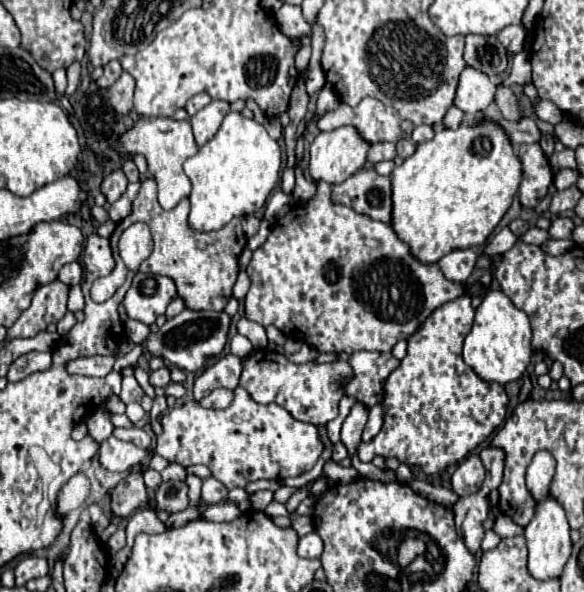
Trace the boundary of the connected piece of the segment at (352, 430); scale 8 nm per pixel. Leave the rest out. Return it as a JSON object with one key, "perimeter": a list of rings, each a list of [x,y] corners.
{"perimeter":[[[363,403],[353,405],[351,413],[347,415],[347,419],[345,419],[343,427],[341,427],[341,441],[347,447],[349,455],[357,453],[357,447],[361,443],[361,433],[365,429],[365,423],[367,423],[367,409],[365,409],[365,405]]]}

